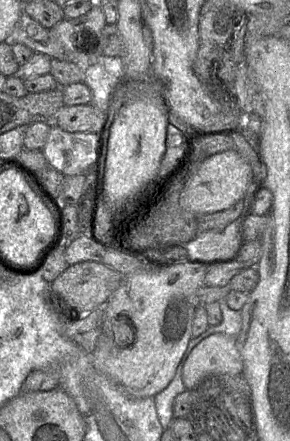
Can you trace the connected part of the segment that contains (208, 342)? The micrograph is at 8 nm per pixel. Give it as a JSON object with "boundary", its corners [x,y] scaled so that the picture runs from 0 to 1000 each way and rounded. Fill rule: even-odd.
{"boundary":[[[738,757],[662,791],[631,830],[628,864],[645,884],[666,884],[724,850],[817,850],[834,841],[838,819],[814,787],[814,764]]]}

